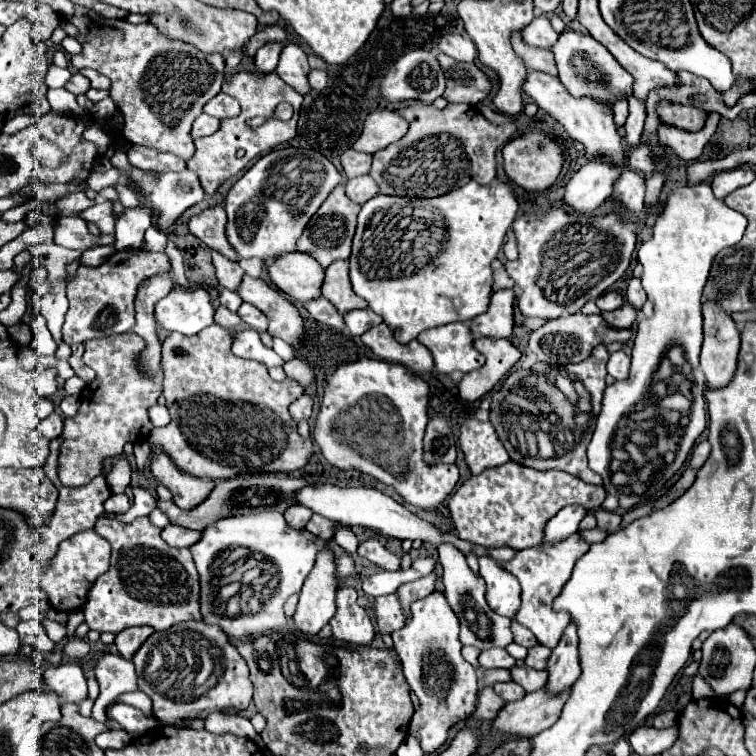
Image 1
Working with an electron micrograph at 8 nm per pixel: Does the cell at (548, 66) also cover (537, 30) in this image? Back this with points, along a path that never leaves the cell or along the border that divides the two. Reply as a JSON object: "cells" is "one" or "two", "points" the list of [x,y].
{"cells":"two","points":[[521,32],[523,42],[527,46],[537,47],[539,50],[552,50]]}

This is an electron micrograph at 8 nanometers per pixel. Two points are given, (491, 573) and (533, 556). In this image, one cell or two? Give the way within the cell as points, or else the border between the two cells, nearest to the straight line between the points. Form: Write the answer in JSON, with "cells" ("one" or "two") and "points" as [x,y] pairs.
{"cells":"two","points":[[501,564],[506,571],[516,576],[521,587],[521,604],[519,604],[515,620]]}

